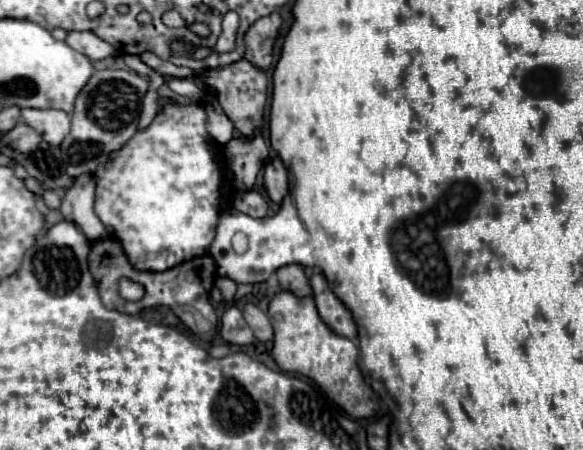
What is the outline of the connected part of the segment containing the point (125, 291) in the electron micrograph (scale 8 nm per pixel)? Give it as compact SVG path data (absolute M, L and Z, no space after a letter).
M123 278L121 280L121 284L119 284L119 294L121 294L121 298L125 298L125 300L141 300L143 298L143 286L141 284L137 284L137 282L131 282L131 280L127 280L127 278Z

